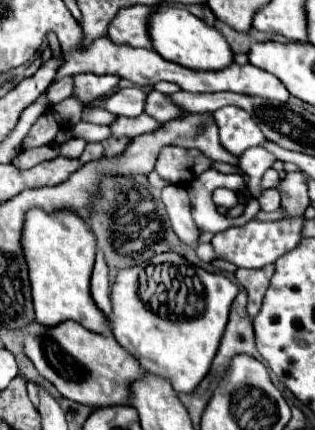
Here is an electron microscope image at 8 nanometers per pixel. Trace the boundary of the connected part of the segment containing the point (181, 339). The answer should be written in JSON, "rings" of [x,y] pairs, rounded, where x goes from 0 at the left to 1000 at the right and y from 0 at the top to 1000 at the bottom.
{"rings":[[[533,584],[533,588],[546,588],[546,616],[540,616],[546,672],[533,677],[527,737],[546,737],[546,728],[571,728],[578,705],[597,700],[597,709],[616,705],[610,709],[616,719],[597,723],[597,742],[546,747],[546,742],[489,737],[489,728],[476,728],[476,719],[463,719],[463,709],[438,700],[438,635],[444,635],[438,621],[406,621],[375,630],[368,653],[356,658],[349,672],[349,695],[356,695],[349,756],[375,798],[419,830],[457,840],[444,849],[470,867],[527,877],[546,891],[559,914],[610,914],[641,886],[641,877],[654,877],[673,849],[756,667],[705,635],[667,635],[641,621],[622,621],[559,584]]]}

